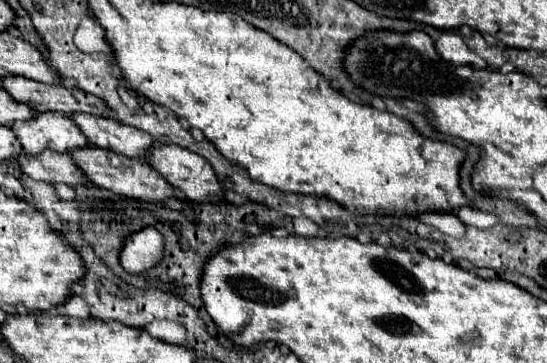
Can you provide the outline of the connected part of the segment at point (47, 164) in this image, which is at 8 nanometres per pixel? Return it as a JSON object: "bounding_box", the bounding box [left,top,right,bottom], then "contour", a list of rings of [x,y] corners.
{"bounding_box":[16,151,88,185],"contour":[[[40,151],[36,155],[20,153],[16,157],[20,169],[38,181],[46,183],[66,183],[66,185],[88,185],[82,173],[72,163],[70,155],[54,153],[54,151]]]}

